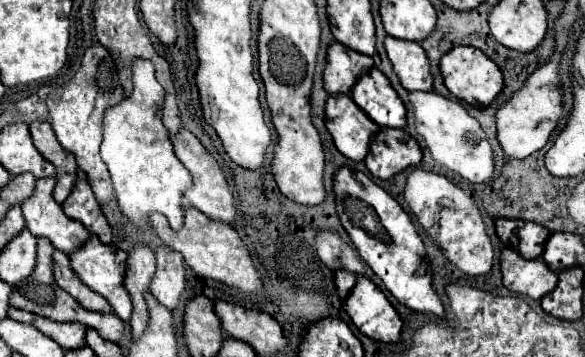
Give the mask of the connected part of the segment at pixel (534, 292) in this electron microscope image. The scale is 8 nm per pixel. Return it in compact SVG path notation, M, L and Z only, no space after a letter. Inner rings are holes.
M504 248L500 254L502 284L514 292L524 294L532 300L540 300L544 294L556 288L558 276L544 266L542 258L526 260L516 250Z

